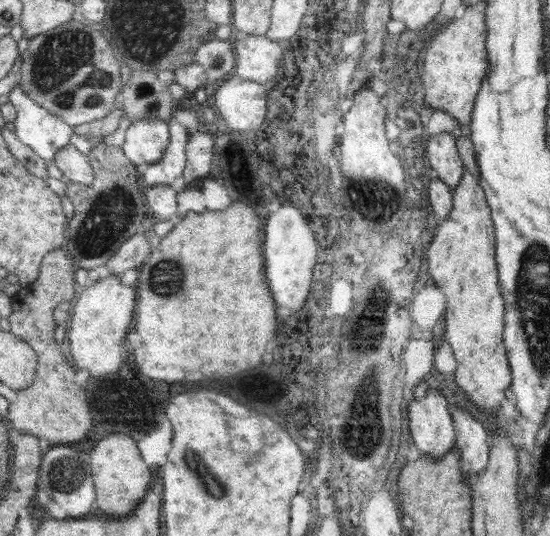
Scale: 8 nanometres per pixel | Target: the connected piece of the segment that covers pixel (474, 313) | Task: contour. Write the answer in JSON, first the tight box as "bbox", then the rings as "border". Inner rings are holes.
{"bbox":[428,171,511,418],"border":[[[463,171],[460,183],[453,189],[453,206],[450,213],[438,221],[438,233],[428,249],[428,273],[433,282],[444,293],[447,308],[444,312],[446,326],[444,339],[453,349],[457,363],[455,380],[460,391],[468,396],[489,418],[500,411],[500,403],[505,399],[505,391],[510,389],[511,371],[503,342],[504,329],[504,293],[501,291],[495,260],[495,227],[491,218],[491,209],[487,204],[484,185],[472,172]]]}

